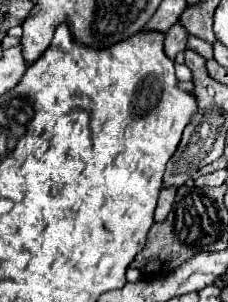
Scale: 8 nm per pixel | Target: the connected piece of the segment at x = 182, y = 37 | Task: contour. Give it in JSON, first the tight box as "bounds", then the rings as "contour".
{"bounds":[164,22,188,58],"contour":[[[177,22],[165,33],[164,52],[168,58],[176,58],[176,54],[188,48],[188,32]]]}

